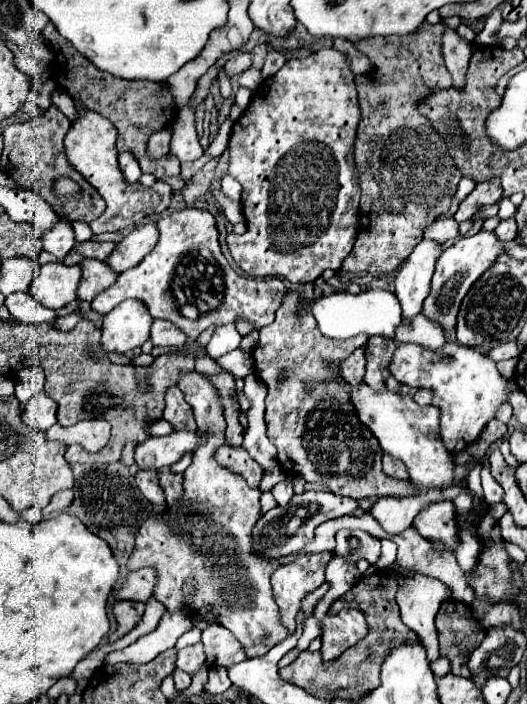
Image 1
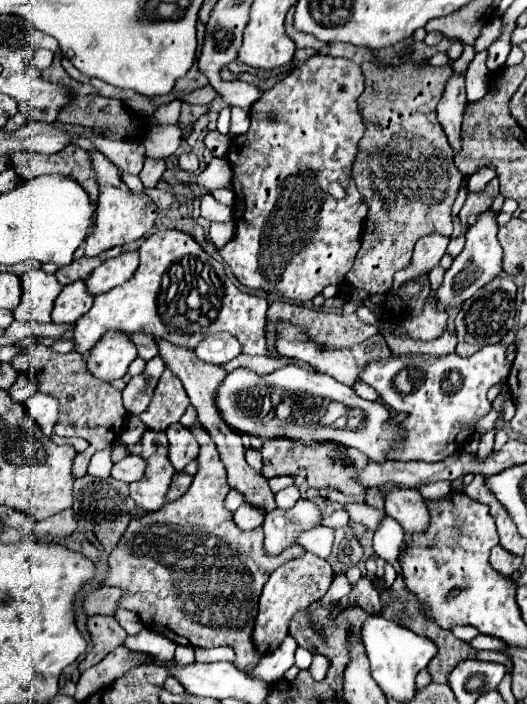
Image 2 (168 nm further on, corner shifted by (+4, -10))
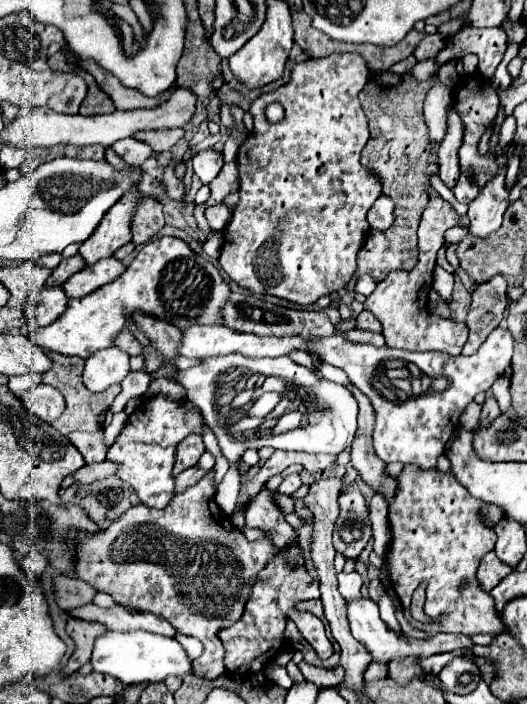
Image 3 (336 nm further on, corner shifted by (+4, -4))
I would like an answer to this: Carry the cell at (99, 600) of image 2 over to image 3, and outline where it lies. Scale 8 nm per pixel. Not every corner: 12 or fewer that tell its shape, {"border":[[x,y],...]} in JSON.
{"border":[[53,576],[61,610],[89,604],[95,590],[79,578]]}

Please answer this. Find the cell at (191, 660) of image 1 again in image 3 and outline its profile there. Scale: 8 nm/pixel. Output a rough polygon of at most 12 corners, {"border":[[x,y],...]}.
{"border":[[119,604],[69,610],[69,616],[99,622],[107,630],[175,636],[165,618]]}

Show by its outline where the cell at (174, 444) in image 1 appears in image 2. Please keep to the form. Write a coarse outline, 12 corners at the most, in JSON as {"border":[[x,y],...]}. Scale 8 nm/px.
{"border":[[125,456],[113,464],[113,478],[127,484],[145,476],[145,458]]}

